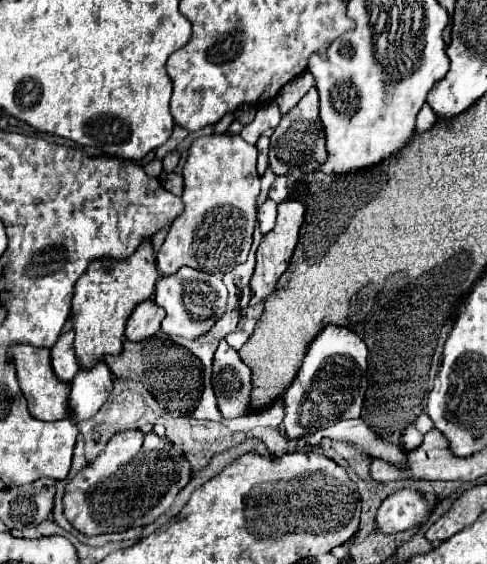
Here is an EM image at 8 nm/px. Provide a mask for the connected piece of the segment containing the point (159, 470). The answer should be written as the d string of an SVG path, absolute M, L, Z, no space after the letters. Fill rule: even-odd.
M141 430L117 432L105 446L105 450L89 462L65 488L63 506L65 518L75 530L85 536L97 536L105 532L123 532L133 526L147 526L159 518L175 500L177 492L183 490L191 480L191 464L185 454L179 454L167 436L157 436L155 432L143 434Z

